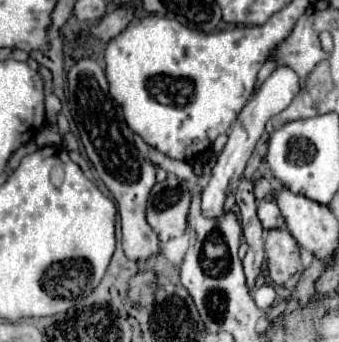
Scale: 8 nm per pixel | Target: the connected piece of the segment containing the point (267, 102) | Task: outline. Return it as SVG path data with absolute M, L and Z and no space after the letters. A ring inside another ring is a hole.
M277 67L269 77L267 81L261 85L261 89L255 93L255 97L243 107L243 111L239 113L235 125L231 125L231 131L229 131L229 141L225 145L225 149L221 151L221 155L217 157L217 163L215 167L211 169L211 177L209 177L209 183L205 185L203 193L201 193L201 211L205 217L209 219L217 219L219 215L223 215L223 205L225 205L225 199L227 195L237 187L239 179L243 177L243 171L245 171L245 163L247 159L251 157L259 137L263 135L265 131L265 123L269 117L281 113L291 101L293 97L299 93L299 77L295 75L293 69L289 67Z

